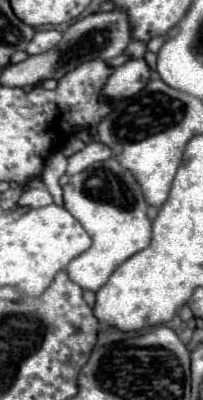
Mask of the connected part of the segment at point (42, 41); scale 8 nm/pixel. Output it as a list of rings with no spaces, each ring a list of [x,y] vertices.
[[[38,30],[34,34],[34,38],[30,40],[26,52],[28,54],[42,54],[42,52],[54,48],[60,42],[60,38],[62,38],[62,34],[58,30]]]

